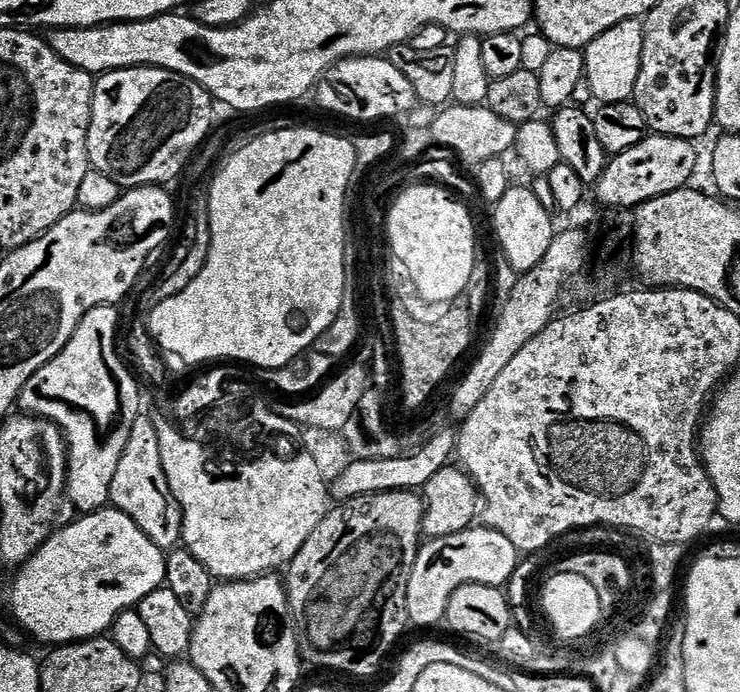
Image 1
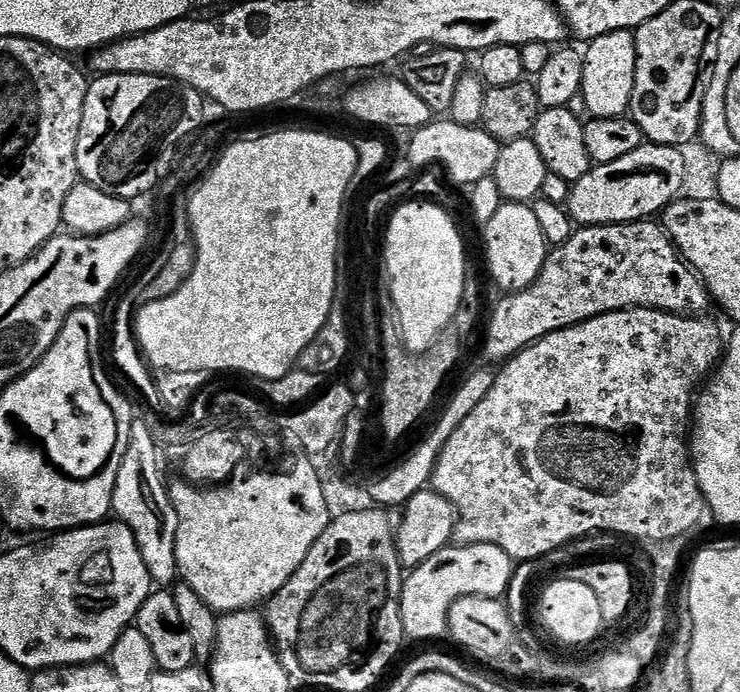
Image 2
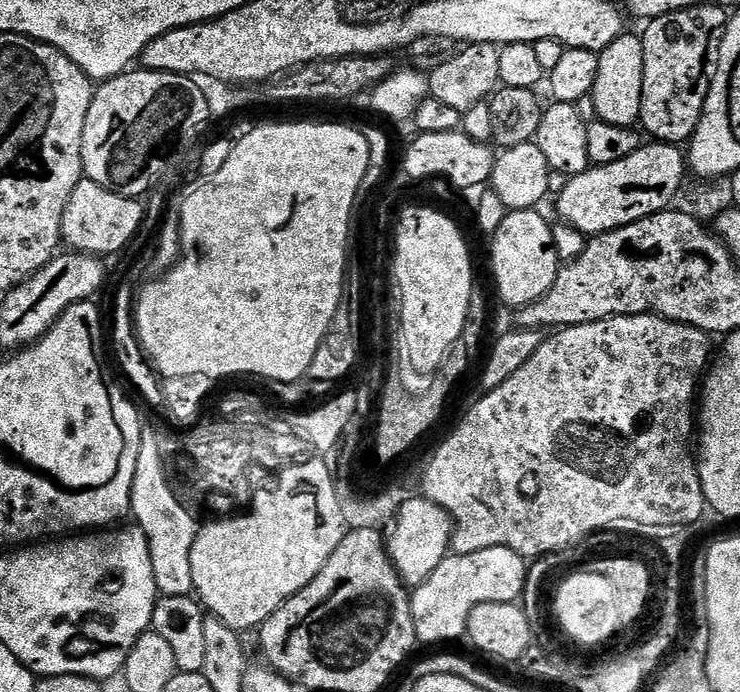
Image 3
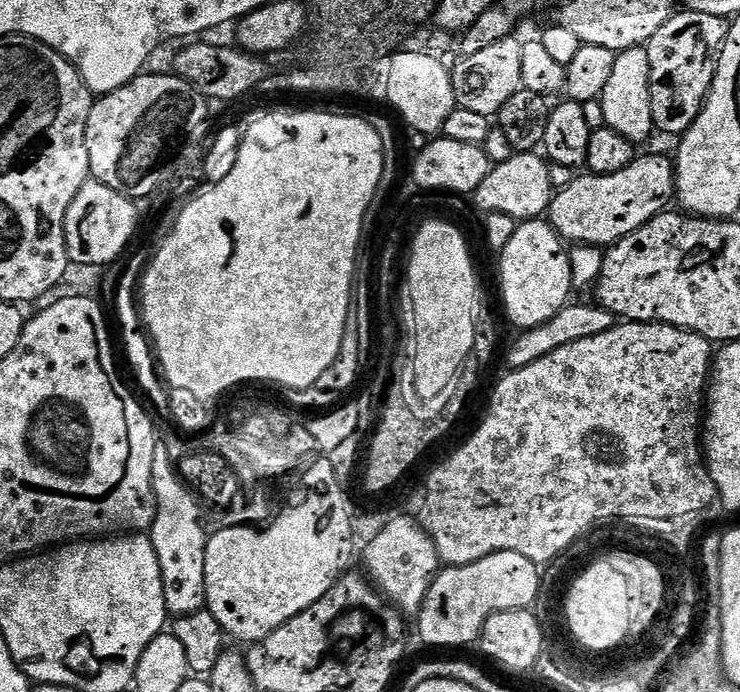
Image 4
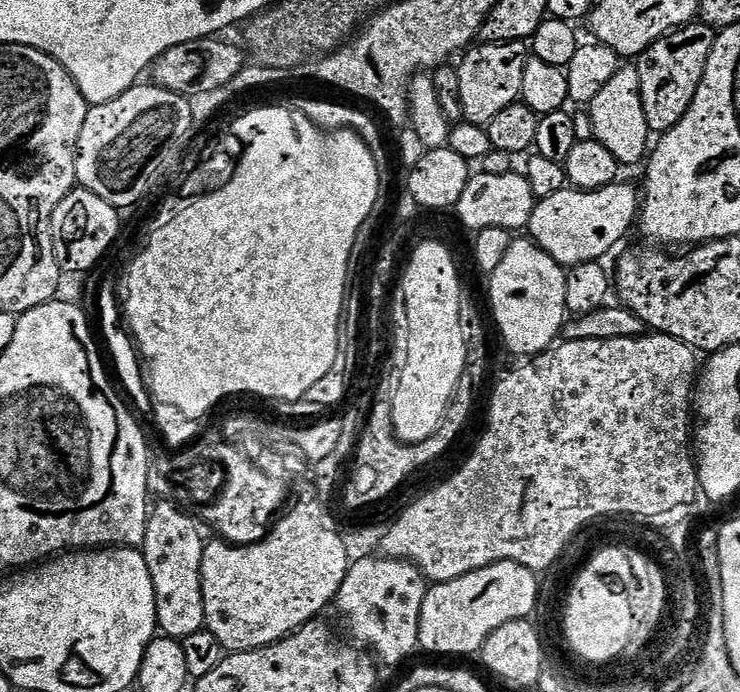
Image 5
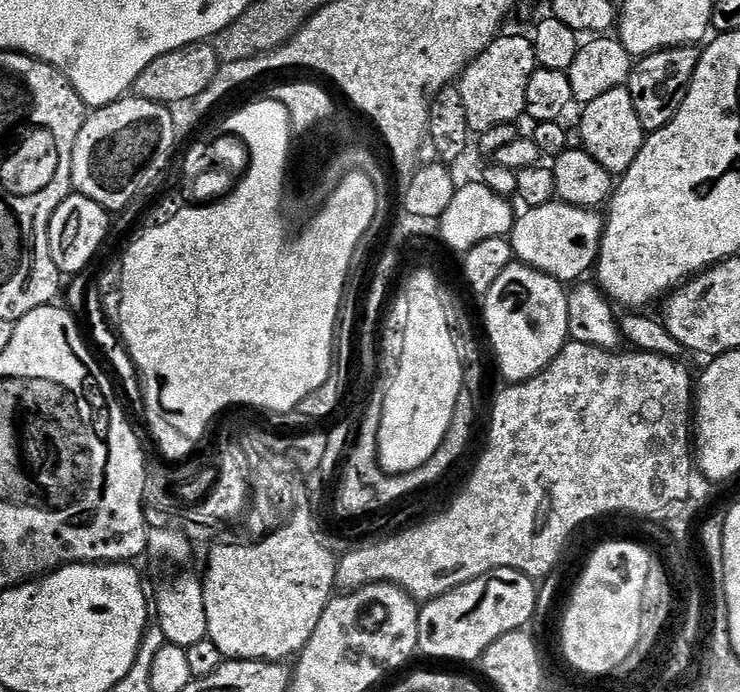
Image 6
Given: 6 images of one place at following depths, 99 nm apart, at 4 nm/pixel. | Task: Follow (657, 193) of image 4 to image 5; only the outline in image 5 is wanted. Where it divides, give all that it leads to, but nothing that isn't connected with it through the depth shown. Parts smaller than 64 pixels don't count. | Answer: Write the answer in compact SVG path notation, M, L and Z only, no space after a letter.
M617 182L586 192L564 186L535 205L527 231L550 258L565 266L603 261L603 256L637 223L642 200L628 184Z

